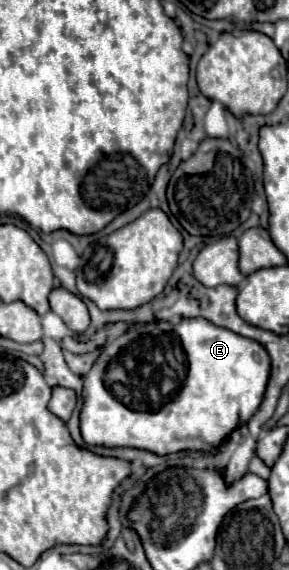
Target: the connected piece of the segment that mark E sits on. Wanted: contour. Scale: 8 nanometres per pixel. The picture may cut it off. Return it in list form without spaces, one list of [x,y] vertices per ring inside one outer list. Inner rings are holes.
[[[202,317],[198,319],[182,319],[180,323],[172,325],[166,321],[152,321],[152,323],[142,323],[130,327],[126,333],[118,335],[112,339],[92,365],[92,369],[82,377],[84,379],[84,393],[82,393],[82,409],[80,409],[80,433],[82,439],[88,445],[104,445],[104,447],[138,447],[138,449],[148,449],[152,453],[164,455],[164,453],[176,453],[182,449],[198,449],[198,451],[208,451],[210,447],[218,447],[224,437],[228,437],[240,423],[246,423],[262,403],[266,383],[270,377],[270,357],[266,349],[248,337],[240,337],[238,333],[212,325],[210,321],[204,321]]]

